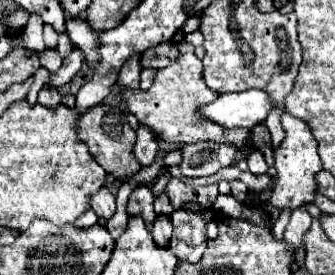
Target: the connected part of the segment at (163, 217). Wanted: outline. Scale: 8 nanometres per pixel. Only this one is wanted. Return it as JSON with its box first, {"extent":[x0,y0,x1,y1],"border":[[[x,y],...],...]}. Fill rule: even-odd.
{"extent":[152,214,172,244],"border":[[[158,214],[154,224],[152,224],[152,236],[158,244],[168,244],[170,236],[172,236],[172,224],[170,224],[170,216],[168,214]]]}

